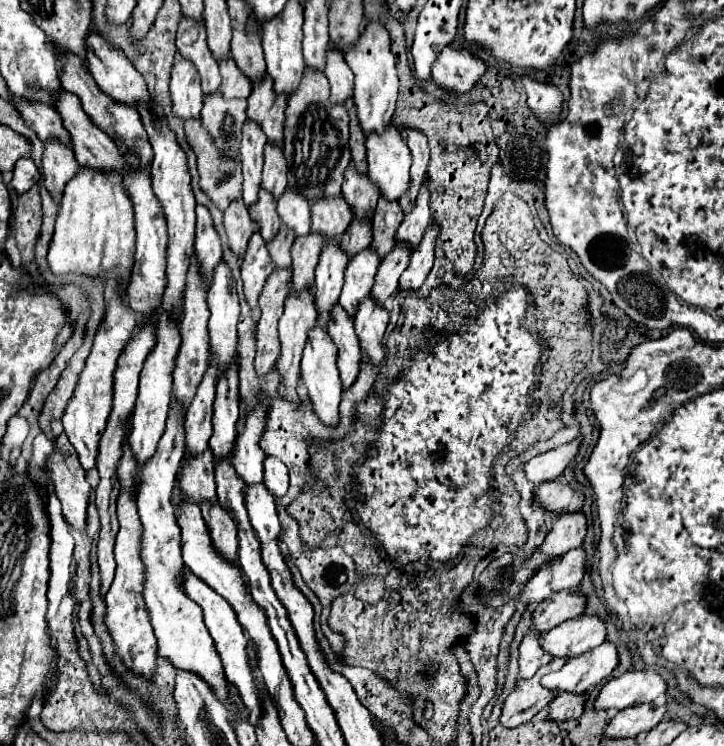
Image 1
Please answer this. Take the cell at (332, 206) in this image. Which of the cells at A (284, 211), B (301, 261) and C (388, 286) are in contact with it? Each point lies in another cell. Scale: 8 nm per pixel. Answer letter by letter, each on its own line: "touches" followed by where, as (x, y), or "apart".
A: touches (311, 218)
B: touches (318, 233)
C: apart

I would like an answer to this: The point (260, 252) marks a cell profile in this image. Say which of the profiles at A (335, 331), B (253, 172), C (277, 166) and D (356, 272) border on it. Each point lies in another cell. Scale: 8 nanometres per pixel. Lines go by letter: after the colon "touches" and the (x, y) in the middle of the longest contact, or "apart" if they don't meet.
A: apart
B: apart
C: apart
D: apart

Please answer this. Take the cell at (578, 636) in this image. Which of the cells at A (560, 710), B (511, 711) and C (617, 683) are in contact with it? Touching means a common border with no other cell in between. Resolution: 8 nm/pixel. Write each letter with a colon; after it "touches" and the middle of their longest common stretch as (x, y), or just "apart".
A: apart
B: touches (560, 657)
C: apart

